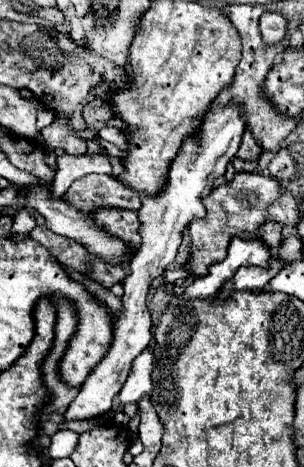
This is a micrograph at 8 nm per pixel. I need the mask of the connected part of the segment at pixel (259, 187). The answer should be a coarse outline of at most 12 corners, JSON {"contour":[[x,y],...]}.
{"contour":[[234,174],[190,222],[186,264],[196,276],[224,260],[234,236],[258,238],[274,176]]}

